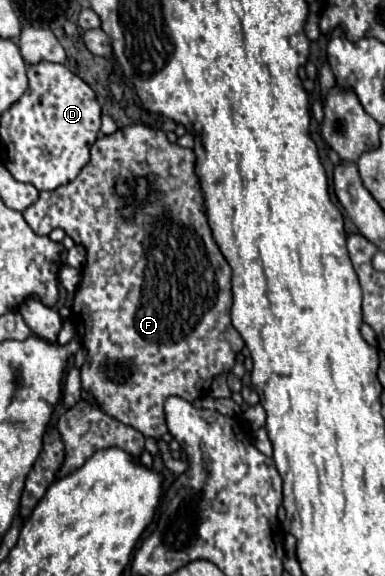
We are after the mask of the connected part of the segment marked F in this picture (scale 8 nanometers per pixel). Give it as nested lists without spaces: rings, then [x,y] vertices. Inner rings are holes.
[[[144,124],[118,128],[114,134],[98,138],[92,144],[88,166],[84,166],[84,170],[72,182],[68,182],[68,184],[64,184],[64,186],[60,186],[56,190],[50,190],[50,192],[40,192],[38,200],[32,206],[28,206],[28,210],[24,210],[24,218],[30,224],[30,228],[40,236],[50,234],[54,228],[62,228],[76,244],[82,244],[86,248],[86,266],[82,270],[82,282],[80,282],[80,286],[76,290],[76,296],[74,296],[74,302],[72,302],[72,314],[70,314],[72,324],[74,324],[74,316],[76,316],[78,336],[82,340],[82,346],[86,346],[86,352],[88,352],[86,362],[82,366],[82,386],[84,386],[84,390],[96,400],[100,410],[104,410],[110,418],[116,418],[118,422],[140,430],[144,434],[144,438],[154,438],[156,442],[162,440],[162,436],[168,432],[166,420],[162,420],[164,400],[170,398],[172,394],[176,394],[176,396],[180,396],[184,400],[196,400],[200,396],[206,396],[210,392],[212,380],[222,372],[230,372],[234,368],[236,354],[244,348],[242,336],[238,334],[238,330],[230,322],[230,306],[232,306],[230,266],[228,266],[226,258],[222,256],[218,244],[214,242],[212,230],[210,230],[208,220],[206,220],[204,192],[200,188],[200,178],[196,174],[196,154],[194,154],[194,150],[172,144],[162,130],[152,130],[152,128],[148,128]],[[136,176],[148,176],[150,182],[152,182],[152,192],[148,196],[148,202],[136,214],[136,218],[132,222],[120,220],[120,228],[112,232],[112,218],[122,218],[120,208],[124,206],[124,200],[118,198],[114,186],[120,180],[132,180]]]

